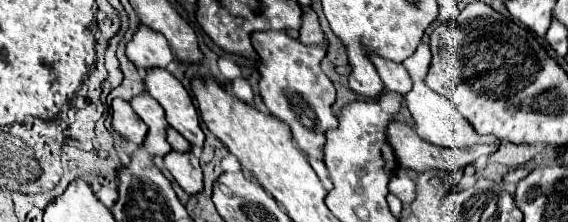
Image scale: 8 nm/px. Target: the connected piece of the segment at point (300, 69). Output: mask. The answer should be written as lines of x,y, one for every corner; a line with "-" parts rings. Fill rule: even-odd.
253,32
251,42
261,56
259,92
263,104
271,116
289,126
299,150
311,158
323,160
325,132
337,128
337,118
331,110
335,102
335,86
319,66
325,52
317,46
305,46
299,40
289,38
285,32

